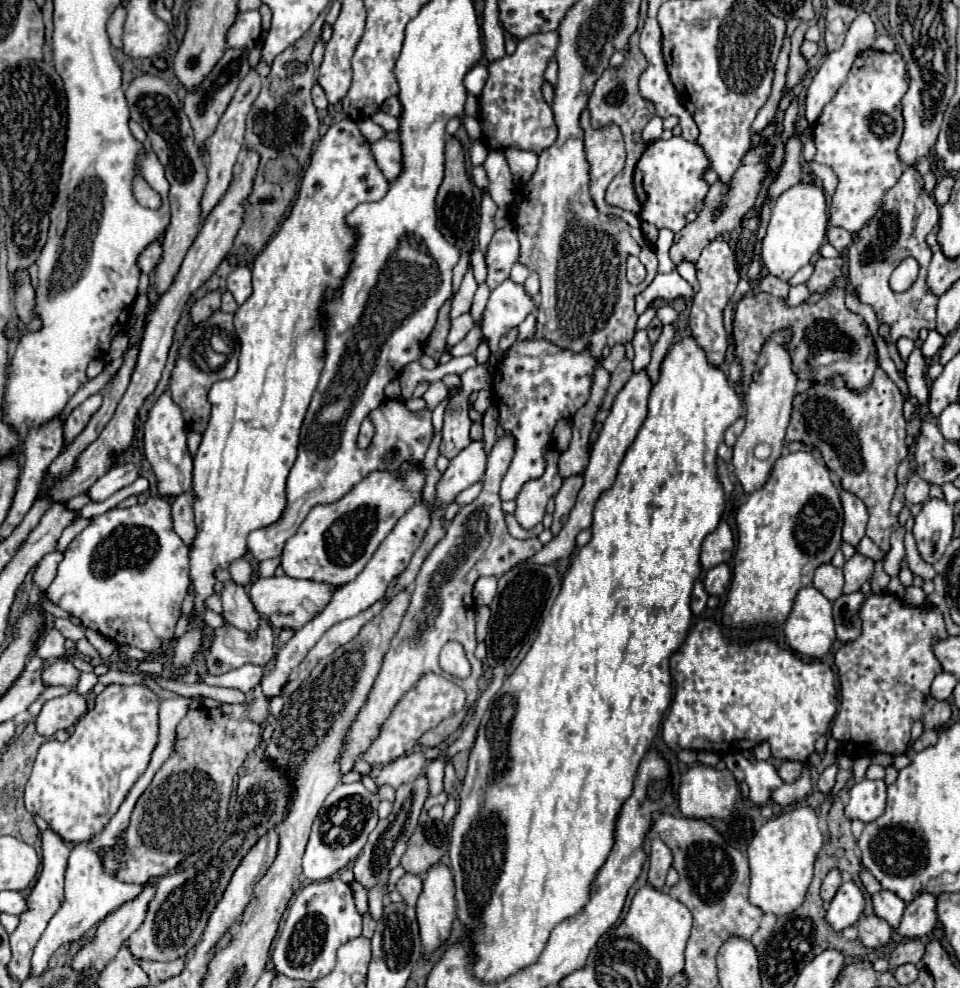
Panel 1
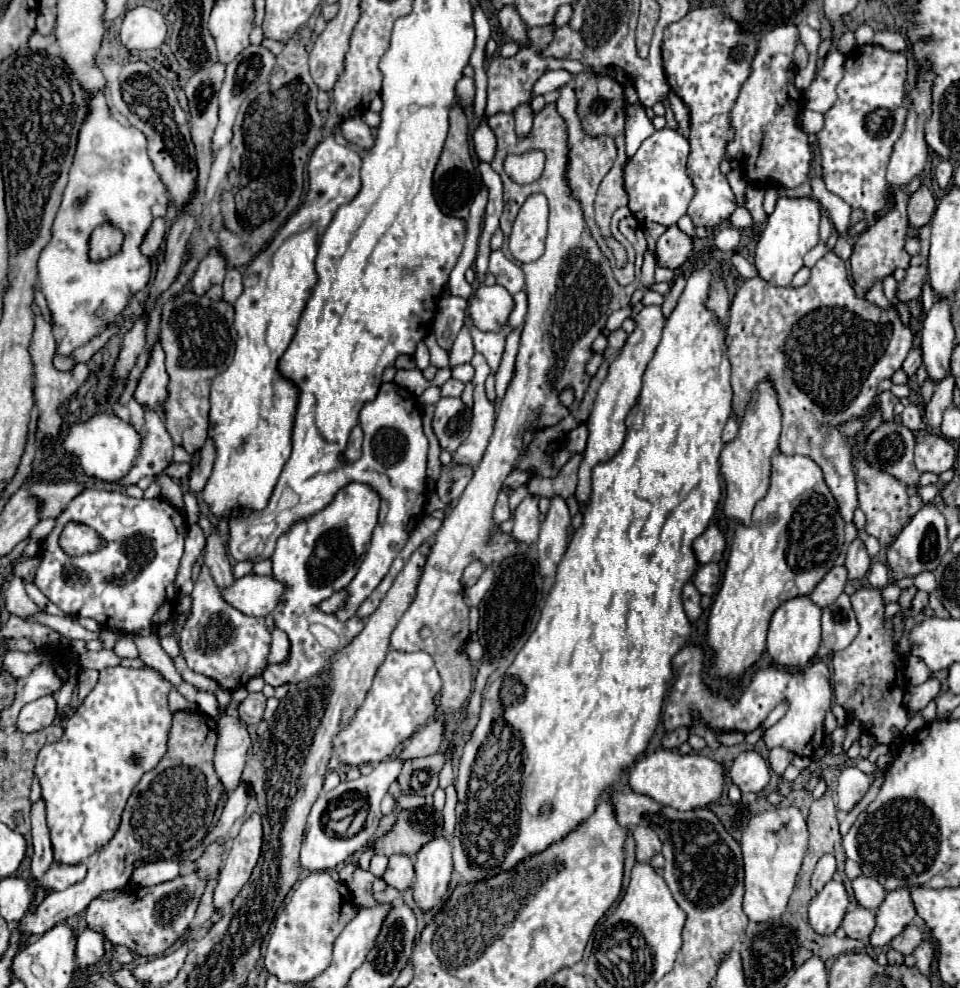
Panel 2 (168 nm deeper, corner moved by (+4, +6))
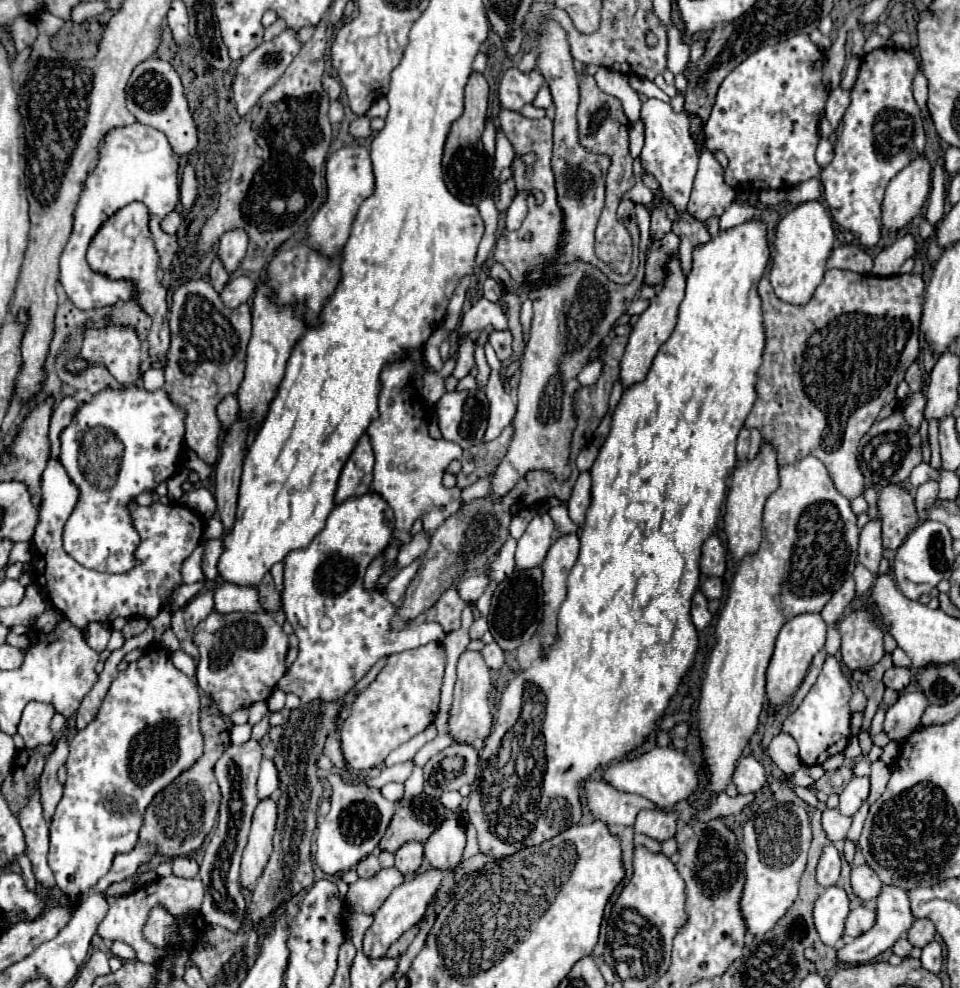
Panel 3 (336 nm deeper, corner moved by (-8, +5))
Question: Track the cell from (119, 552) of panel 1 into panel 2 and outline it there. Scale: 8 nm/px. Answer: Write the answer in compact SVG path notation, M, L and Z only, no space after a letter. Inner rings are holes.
M83 489L55 519L53 531L41 541L41 563L35 569L33 583L65 615L91 617L105 629L127 633L157 629L173 613L175 577L183 557L185 533L185 517L163 497L133 499L121 491ZM67 521L81 521L97 529L99 537L107 541L105 549L85 557L61 553L57 541Z

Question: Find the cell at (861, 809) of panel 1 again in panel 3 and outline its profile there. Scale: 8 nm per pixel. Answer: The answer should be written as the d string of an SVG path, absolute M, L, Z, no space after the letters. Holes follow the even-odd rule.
M855 776L839 796L841 798L839 812L843 816L853 816L861 808L861 804L867 800L867 796L869 796L869 778Z

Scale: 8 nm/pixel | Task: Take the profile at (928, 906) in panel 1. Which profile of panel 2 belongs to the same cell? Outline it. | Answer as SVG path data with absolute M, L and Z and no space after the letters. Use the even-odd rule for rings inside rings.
M907 889L889 891L875 913L877 923L873 933L869 935L871 947L881 949L889 945L891 939L897 937L897 933L901 933L901 929L905 929L905 925L909 925L915 919L915 915L917 913L913 909L913 903L909 901Z

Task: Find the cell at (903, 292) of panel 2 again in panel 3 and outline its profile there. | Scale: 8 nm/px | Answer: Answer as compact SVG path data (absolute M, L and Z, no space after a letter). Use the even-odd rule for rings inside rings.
M827 270L823 276L823 282L817 286L815 294L811 296L811 300L803 306L795 306L795 304L787 304L783 300L779 300L773 292L773 286L769 282L769 278L765 276L759 282L759 298L763 304L763 326L765 326L765 350L763 350L763 364L757 370L757 400L745 420L745 428L757 428L761 430L761 436L771 442L777 448L777 462L779 466L787 466L793 464L805 456L815 456L819 458L827 470L829 476L835 482L835 488L849 500L857 498L863 494L863 474L859 470L859 462L857 462L857 446L861 442L861 438L867 434L869 426L873 426L879 410L889 404L889 400L895 396L895 388L897 384L905 378L905 370L907 366L911 366L919 352L921 352L921 344L919 344L919 322L921 322L921 302L923 302L923 294L925 294L925 282L923 276L919 274L899 274L899 276L889 276L889 278L879 278L873 274L859 274L859 272L851 272L851 270Z

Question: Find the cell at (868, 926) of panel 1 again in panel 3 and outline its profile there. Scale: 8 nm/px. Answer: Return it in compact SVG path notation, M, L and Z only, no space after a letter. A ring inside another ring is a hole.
M857 906L847 916L845 934L857 938L857 936L865 934L867 930L871 930L873 928L873 922L875 922L875 910L871 906Z

